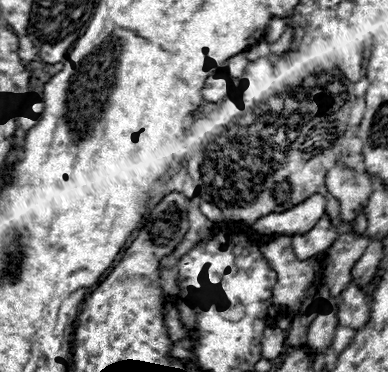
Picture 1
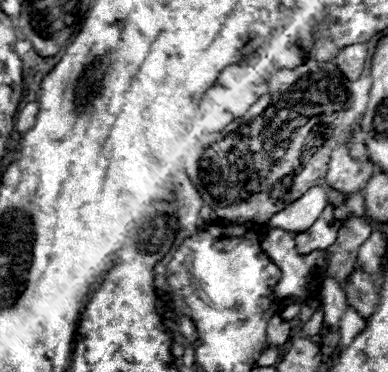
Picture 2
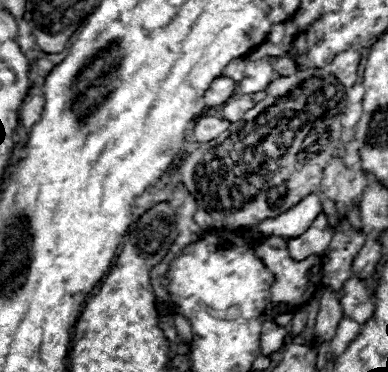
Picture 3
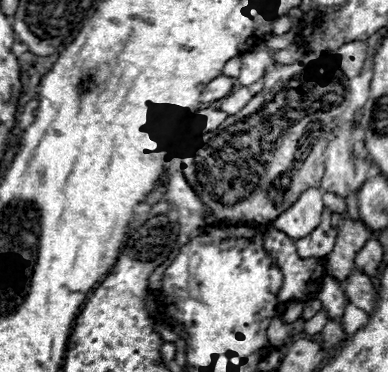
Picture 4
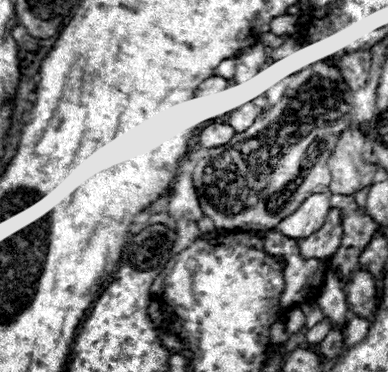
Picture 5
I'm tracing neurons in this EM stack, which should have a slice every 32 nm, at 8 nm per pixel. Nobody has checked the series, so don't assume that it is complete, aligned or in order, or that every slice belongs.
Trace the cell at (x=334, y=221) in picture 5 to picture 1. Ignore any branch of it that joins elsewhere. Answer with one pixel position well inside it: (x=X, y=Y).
(x=322, y=237)

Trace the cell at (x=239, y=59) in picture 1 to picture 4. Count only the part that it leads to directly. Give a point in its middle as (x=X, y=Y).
(x=234, y=67)

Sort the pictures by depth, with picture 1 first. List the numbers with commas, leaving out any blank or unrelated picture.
1, 3, 2, 4, 5

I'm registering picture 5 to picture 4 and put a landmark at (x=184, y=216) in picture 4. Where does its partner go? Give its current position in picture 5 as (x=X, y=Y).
(x=183, y=225)

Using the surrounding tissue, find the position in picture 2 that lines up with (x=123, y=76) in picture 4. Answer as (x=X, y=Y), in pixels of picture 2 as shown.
(x=118, y=78)

